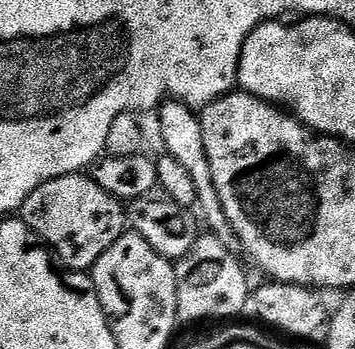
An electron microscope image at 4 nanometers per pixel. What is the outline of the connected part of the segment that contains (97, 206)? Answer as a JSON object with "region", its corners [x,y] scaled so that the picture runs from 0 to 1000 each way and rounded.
{"region":[[[251,499],[132,516],[70,570],[54,619],[115,696],[146,713],[158,742],[208,779],[259,771],[276,739],[358,662],[355,587],[301,556],[301,544],[270,527]]]}

